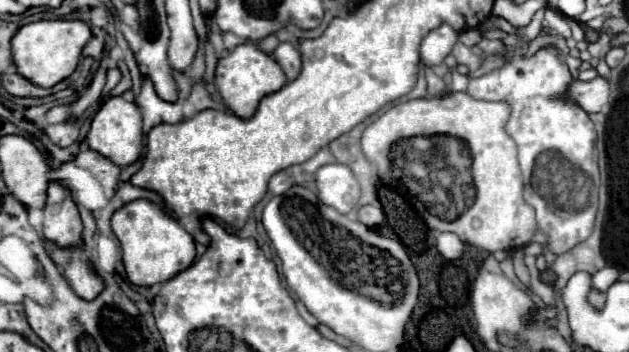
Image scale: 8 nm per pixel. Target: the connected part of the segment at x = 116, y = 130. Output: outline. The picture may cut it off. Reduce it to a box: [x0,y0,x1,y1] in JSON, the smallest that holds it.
[85,96,142,166]

